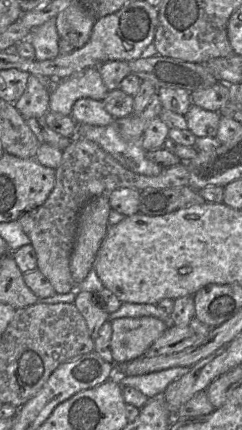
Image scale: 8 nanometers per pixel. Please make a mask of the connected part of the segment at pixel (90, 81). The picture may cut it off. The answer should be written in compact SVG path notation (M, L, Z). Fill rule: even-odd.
M91 67L56 84L50 94L49 111L71 116L77 100L91 98L103 101L107 93L99 67Z

